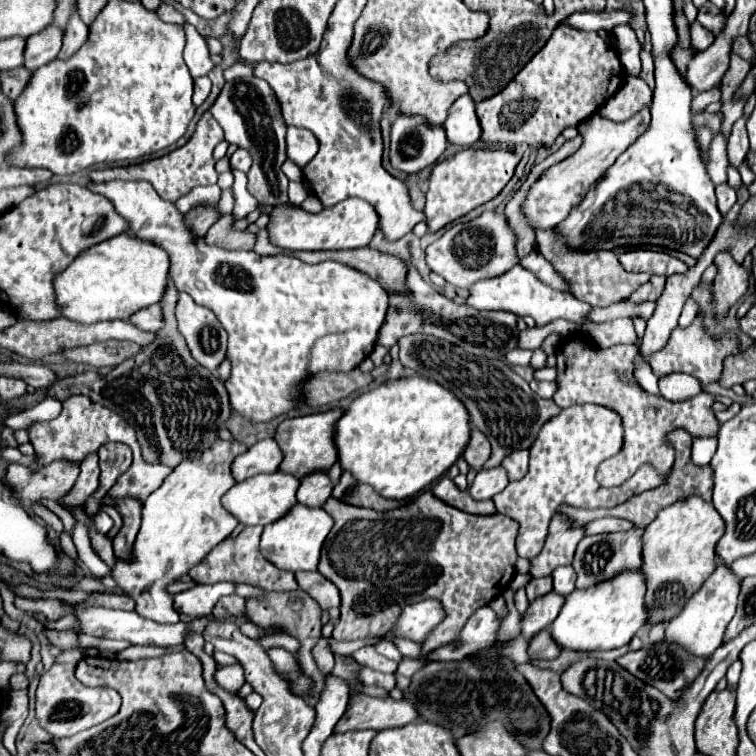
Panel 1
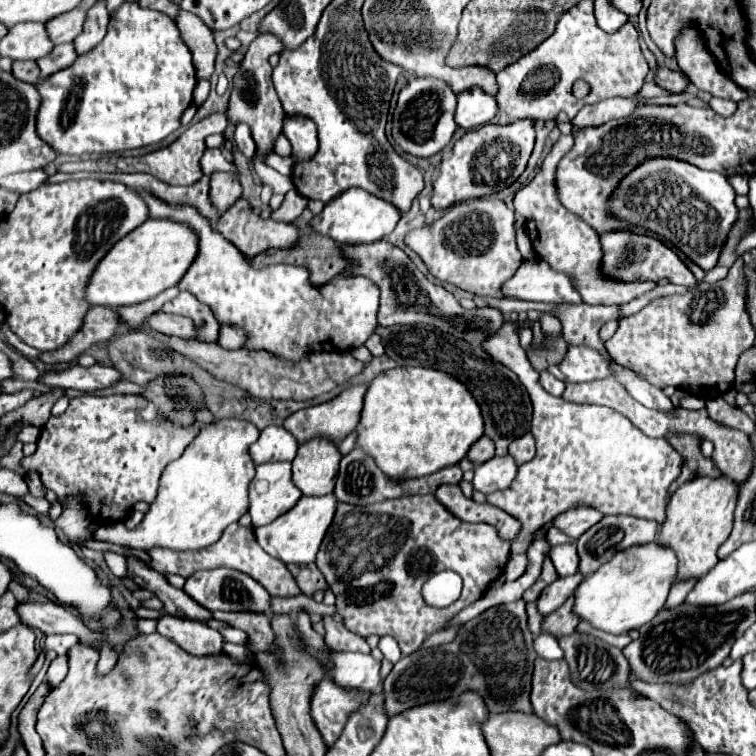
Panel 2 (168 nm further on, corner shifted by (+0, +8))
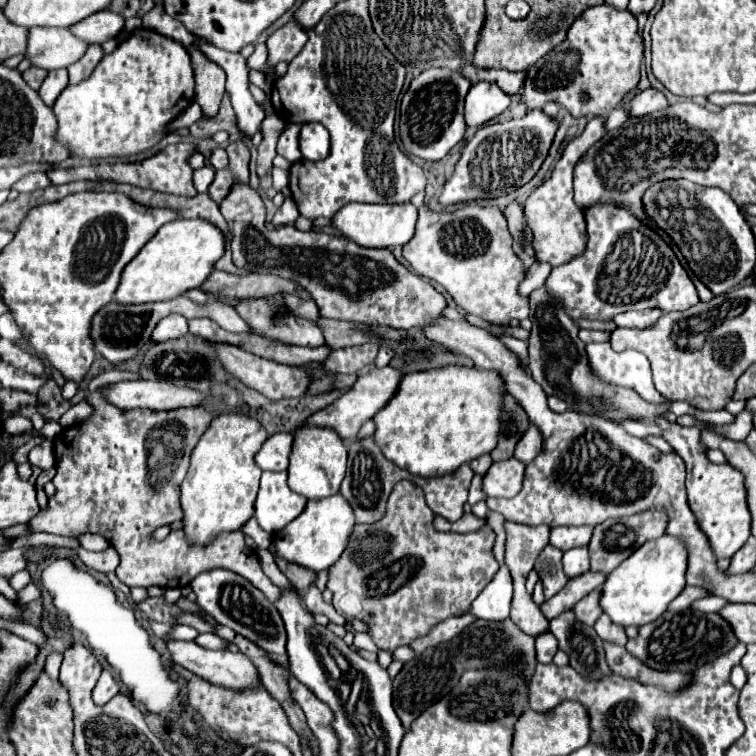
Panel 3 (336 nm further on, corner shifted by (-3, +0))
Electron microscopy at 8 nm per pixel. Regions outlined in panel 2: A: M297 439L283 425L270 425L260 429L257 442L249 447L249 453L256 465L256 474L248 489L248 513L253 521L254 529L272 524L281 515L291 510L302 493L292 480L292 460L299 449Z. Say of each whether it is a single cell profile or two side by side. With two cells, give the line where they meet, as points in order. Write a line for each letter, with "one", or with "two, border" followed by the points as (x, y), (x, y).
A: two, border (291, 463), (288, 461), (266, 461), (256, 465)

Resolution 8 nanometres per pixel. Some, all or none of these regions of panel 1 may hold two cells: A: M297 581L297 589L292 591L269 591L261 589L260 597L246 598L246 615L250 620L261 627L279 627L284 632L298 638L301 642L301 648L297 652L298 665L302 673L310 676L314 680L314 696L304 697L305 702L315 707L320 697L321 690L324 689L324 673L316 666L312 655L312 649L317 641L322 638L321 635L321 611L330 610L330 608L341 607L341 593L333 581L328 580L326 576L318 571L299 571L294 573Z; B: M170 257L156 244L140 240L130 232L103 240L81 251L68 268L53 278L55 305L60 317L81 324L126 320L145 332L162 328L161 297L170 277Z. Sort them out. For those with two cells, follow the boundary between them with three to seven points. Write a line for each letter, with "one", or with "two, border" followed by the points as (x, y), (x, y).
A: two, border (298, 586), (306, 591), (322, 609)
B: two, border (159, 303), (139, 308), (128, 320)

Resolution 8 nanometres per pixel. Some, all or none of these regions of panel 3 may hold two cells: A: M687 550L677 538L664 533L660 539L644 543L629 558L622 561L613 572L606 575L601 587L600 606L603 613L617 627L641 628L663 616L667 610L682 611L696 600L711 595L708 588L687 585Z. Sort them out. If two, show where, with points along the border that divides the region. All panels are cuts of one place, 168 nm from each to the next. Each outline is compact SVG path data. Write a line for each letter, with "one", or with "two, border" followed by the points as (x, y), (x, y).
A: two, border (686, 584), (676, 597), (667, 609)

